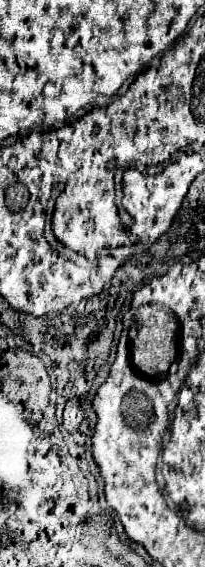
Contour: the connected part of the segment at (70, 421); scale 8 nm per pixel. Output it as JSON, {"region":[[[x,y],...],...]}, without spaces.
{"region":[[[71,398],[71,400],[65,404],[65,410],[63,410],[63,428],[69,430],[69,432],[75,432],[81,422],[83,422],[81,402],[79,402],[77,398]]]}

